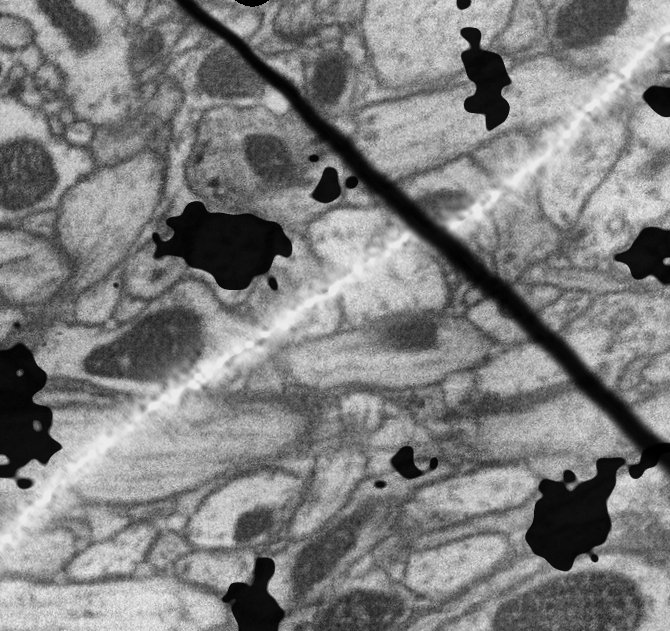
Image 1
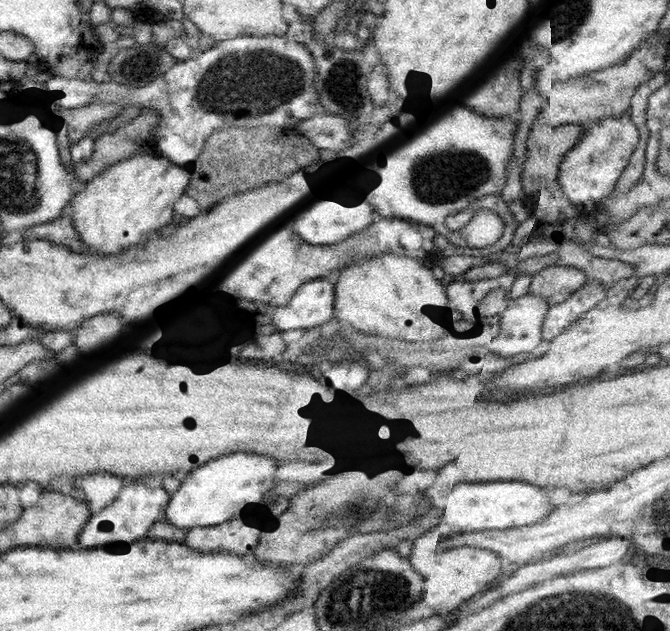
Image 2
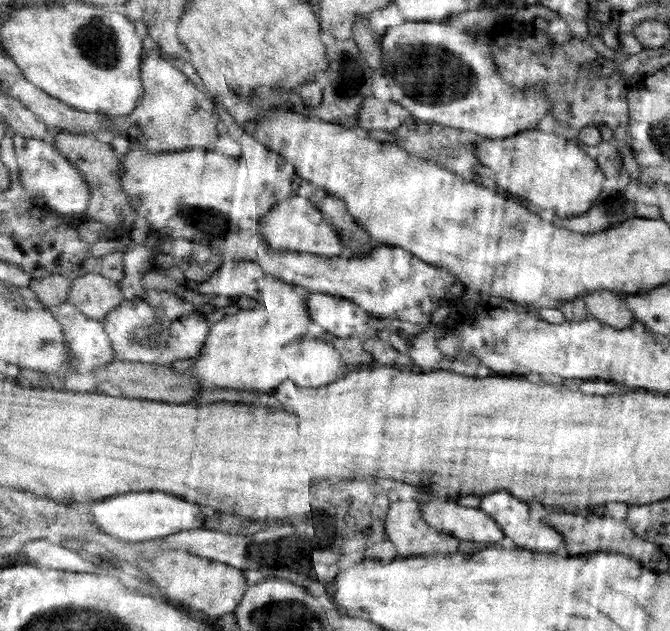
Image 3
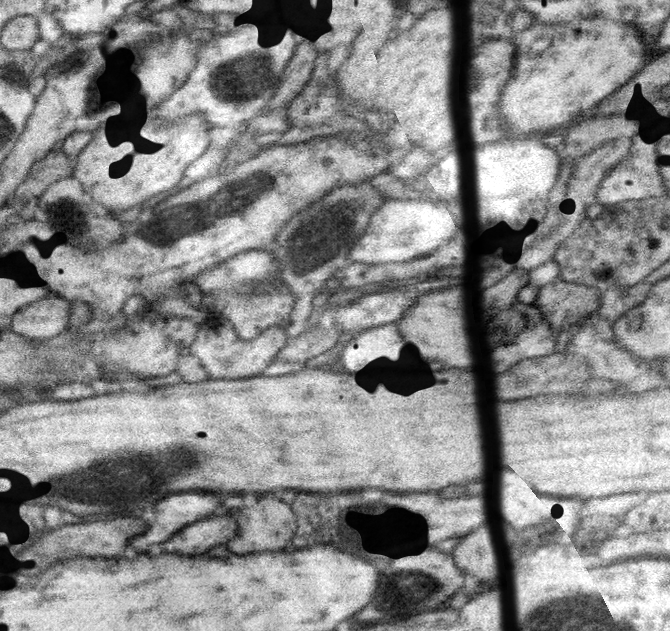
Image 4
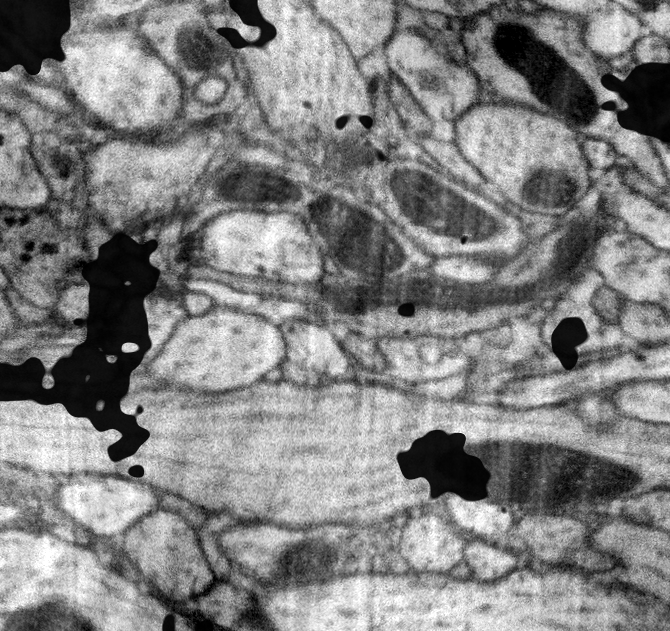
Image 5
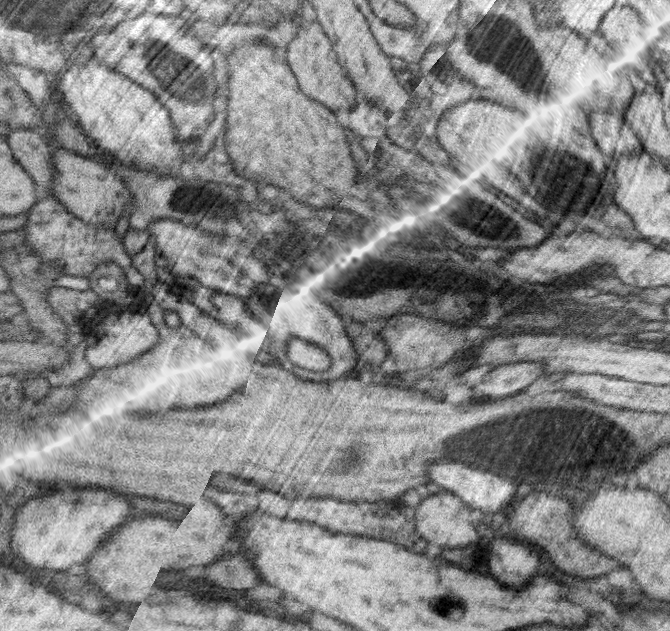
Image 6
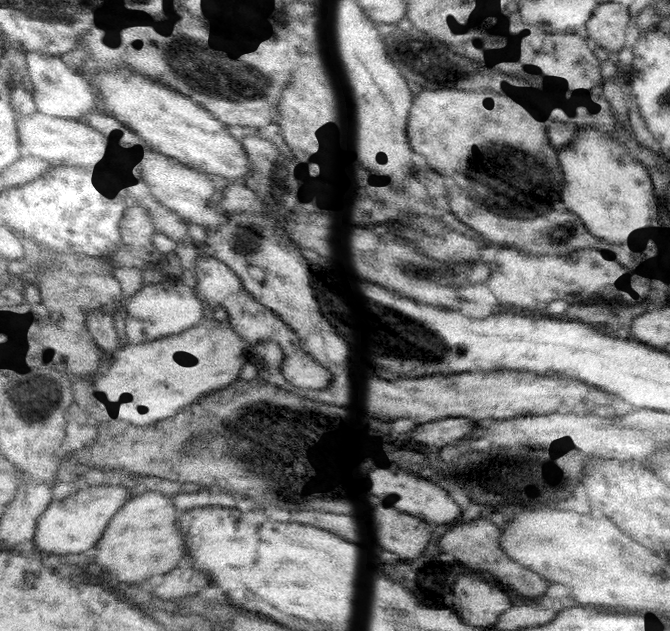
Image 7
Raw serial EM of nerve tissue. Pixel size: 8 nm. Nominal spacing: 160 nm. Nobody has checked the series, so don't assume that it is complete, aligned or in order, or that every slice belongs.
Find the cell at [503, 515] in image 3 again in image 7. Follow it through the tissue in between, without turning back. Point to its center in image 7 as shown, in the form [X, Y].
[409, 493]

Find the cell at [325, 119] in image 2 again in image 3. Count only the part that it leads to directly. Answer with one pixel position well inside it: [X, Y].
[376, 114]

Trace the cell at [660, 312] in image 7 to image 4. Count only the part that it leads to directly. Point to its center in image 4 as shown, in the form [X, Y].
[42, 320]

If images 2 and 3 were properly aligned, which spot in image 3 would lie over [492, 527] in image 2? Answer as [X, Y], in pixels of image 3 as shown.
[172, 536]

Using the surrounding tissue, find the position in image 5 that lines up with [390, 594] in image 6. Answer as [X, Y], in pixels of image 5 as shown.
[373, 623]

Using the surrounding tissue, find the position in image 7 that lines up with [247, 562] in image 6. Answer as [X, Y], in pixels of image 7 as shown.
[228, 563]

